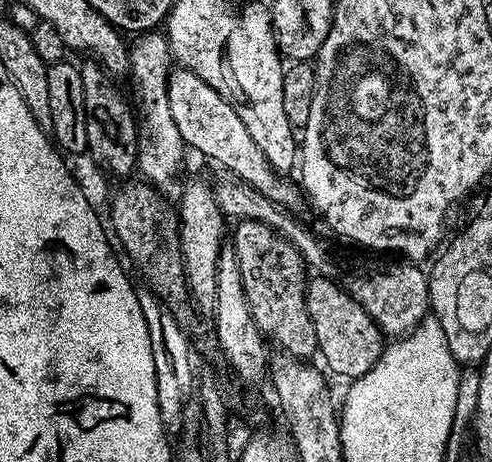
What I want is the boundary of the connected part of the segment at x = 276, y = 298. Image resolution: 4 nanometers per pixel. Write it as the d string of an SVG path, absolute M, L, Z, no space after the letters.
M241 220L236 227L230 233L230 246L236 252L246 303L257 328L287 356L315 358L318 350L314 323L310 323L310 315L306 311L306 266L302 255L266 223Z

